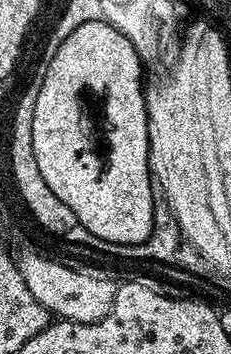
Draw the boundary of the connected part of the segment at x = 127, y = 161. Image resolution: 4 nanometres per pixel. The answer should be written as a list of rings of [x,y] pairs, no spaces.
[[[104,20],[82,24],[50,54],[49,58],[51,62],[48,63],[47,70],[43,73],[43,81],[38,82],[37,103],[33,107],[33,159],[37,159],[37,168],[41,170],[45,183],[49,183],[49,191],[53,191],[53,195],[57,195],[61,203],[69,203],[73,215],[77,215],[79,224],[85,226],[98,239],[107,240],[109,243],[129,245],[139,245],[147,241],[154,227],[154,197],[151,190],[150,137],[147,130],[144,97],[145,69],[139,60],[137,50],[125,34]]]

